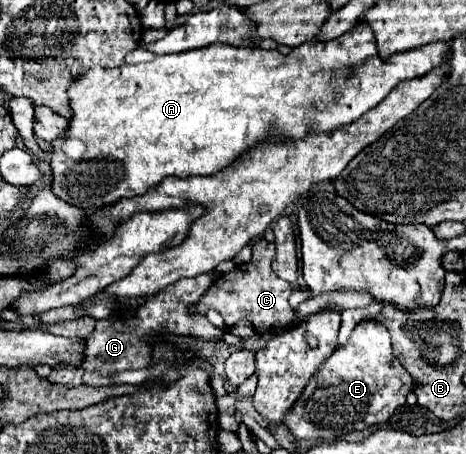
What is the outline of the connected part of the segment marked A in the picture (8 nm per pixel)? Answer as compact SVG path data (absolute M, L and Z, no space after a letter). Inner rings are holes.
M357 23L349 33L333 41L309 41L295 47L289 55L261 47L215 43L177 55L161 55L149 63L123 65L117 69L93 67L73 79L67 89L73 119L69 119L67 133L51 143L51 191L75 207L97 209L113 205L119 199L143 195L165 177L215 175L261 141L301 139L309 129L331 131L353 123L373 109L397 81L415 79L439 67L447 49L447 43L431 43L391 55L383 61L377 55L373 31Z

